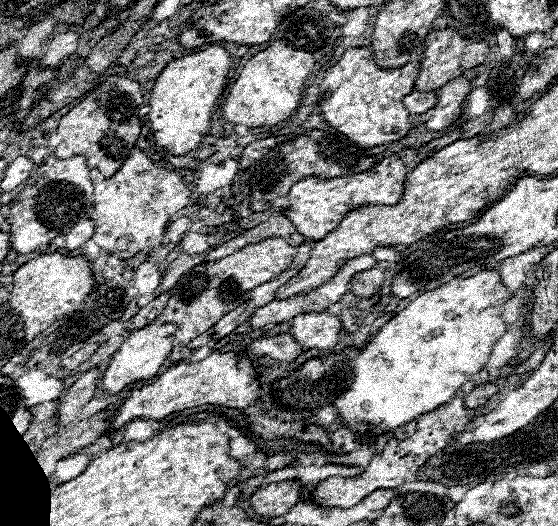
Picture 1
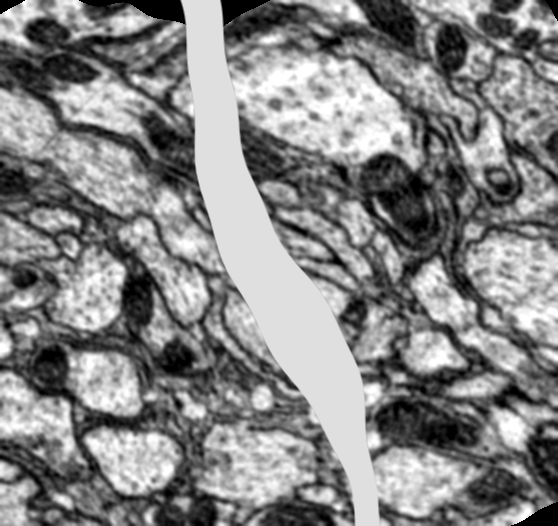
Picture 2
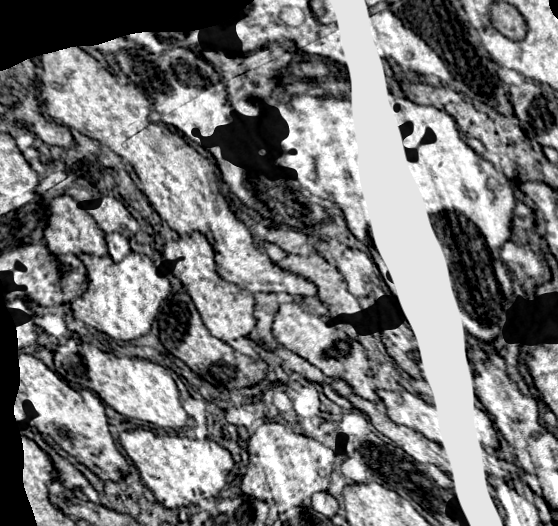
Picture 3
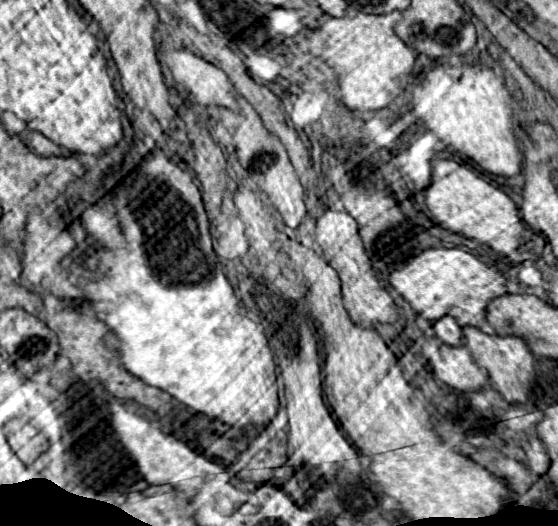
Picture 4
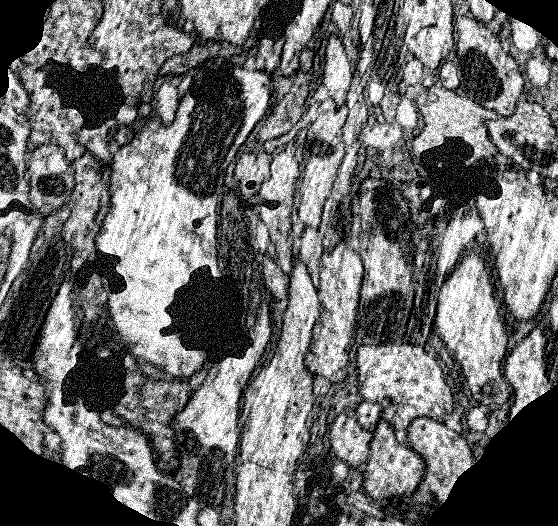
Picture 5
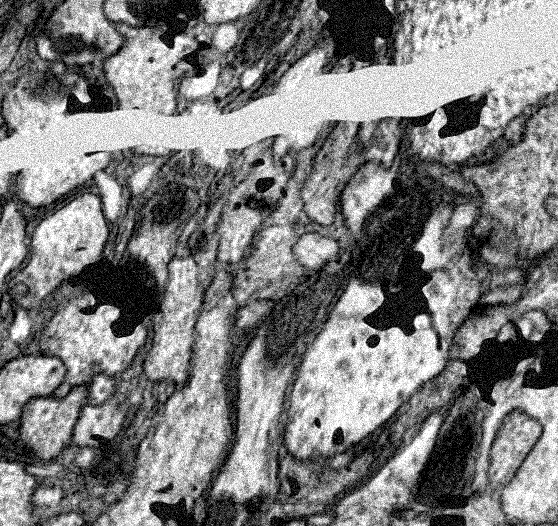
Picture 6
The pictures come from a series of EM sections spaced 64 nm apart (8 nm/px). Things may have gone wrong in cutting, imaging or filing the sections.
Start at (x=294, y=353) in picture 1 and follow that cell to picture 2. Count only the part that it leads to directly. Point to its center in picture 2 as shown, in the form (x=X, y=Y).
(x=394, y=268)

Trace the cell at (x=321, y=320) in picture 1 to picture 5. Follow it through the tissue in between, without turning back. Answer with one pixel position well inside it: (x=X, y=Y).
(x=251, y=172)

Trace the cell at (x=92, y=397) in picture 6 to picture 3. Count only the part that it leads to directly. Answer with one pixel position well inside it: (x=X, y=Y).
(x=117, y=246)

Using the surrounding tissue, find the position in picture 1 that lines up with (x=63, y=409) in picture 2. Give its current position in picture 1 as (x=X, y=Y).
(x=260, y=31)

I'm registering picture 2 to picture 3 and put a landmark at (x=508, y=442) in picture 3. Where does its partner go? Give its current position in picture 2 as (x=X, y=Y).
(x=465, y=352)

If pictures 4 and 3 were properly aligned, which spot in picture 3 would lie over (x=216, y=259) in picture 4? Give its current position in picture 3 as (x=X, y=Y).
(x=370, y=255)

